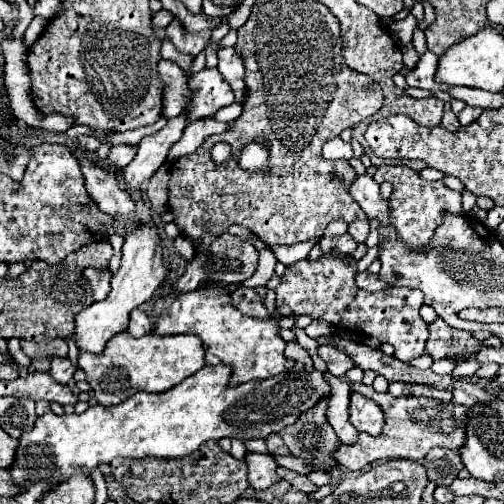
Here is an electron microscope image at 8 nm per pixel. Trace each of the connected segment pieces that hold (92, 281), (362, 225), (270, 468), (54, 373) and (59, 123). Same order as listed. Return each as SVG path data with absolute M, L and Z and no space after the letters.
M89 267L89 269L83 271L83 275L85 275L85 279L89 281L89 285L93 289L93 301L103 301L107 297L107 293L111 291L111 287L109 287L109 279L111 279L109 269L99 271L99 269Z
M353 221L349 225L349 235L355 239L355 241L365 241L367 235L369 235L369 221Z
M247 453L245 461L249 465L249 487L255 491L263 491L279 483L281 479L277 477L275 469L277 463L273 461L271 455L261 455L261 453Z
M53 357L53 359L51 359L51 367L49 367L49 371L47 371L47 373L49 373L57 383L65 385L65 383L73 377L75 367L77 367L77 365L73 365L69 359Z
M57 113L53 115L45 115L43 121L41 121L41 127L47 129L47 131L67 131L71 127L71 121L59 117Z

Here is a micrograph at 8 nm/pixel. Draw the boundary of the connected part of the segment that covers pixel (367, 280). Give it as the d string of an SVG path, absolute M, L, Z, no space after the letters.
M367 271L357 272L355 283L359 289L365 289L365 291L381 291L381 289L389 287L389 285L383 285L383 281L379 281L377 275L371 275Z

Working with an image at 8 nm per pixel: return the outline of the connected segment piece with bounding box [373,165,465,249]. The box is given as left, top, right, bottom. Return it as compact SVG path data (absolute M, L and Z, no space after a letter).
M405 165L399 167L379 167L373 175L377 183L389 181L393 185L393 193L389 199L389 221L397 231L399 241L409 249L423 249L431 243L435 229L443 223L445 213L449 215L465 215L465 209L461 205L461 193L447 189L441 181L425 181L421 179L413 169L407 169Z

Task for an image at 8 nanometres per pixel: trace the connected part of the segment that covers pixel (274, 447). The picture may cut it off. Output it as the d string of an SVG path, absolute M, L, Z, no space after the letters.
M271 433L265 441L267 441L267 447L269 447L271 455L289 455L289 449L285 447L283 439L277 433Z

